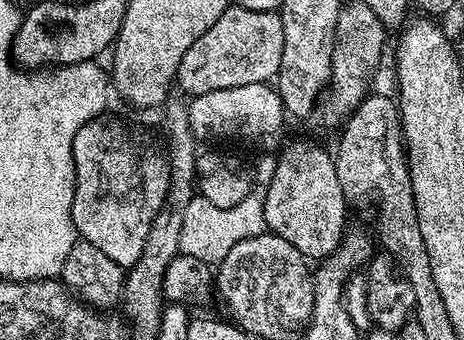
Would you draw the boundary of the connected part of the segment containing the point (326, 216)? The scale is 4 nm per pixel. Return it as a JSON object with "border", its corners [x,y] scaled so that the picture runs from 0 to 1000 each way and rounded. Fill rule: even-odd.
{"border":[[[625,421],[601,447],[603,471],[569,562],[569,662],[584,688],[625,709],[657,762],[696,768],[718,750],[741,706],[741,653],[750,644],[754,597],[741,582],[737,541],[728,535],[722,465],[668,421]]]}

